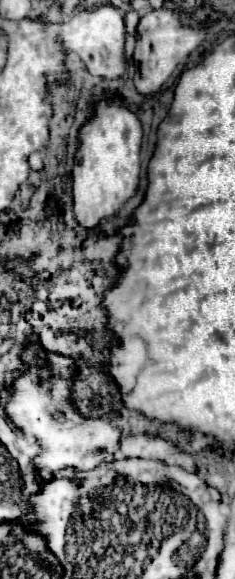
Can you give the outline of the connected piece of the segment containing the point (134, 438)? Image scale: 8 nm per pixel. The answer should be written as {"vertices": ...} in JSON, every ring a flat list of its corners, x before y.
{"vertices":[[128,435,120,445,122,457,146,457,146,459,162,459,166,463,180,465,188,471,194,471,194,459,188,453,172,449,164,439,150,435]]}

